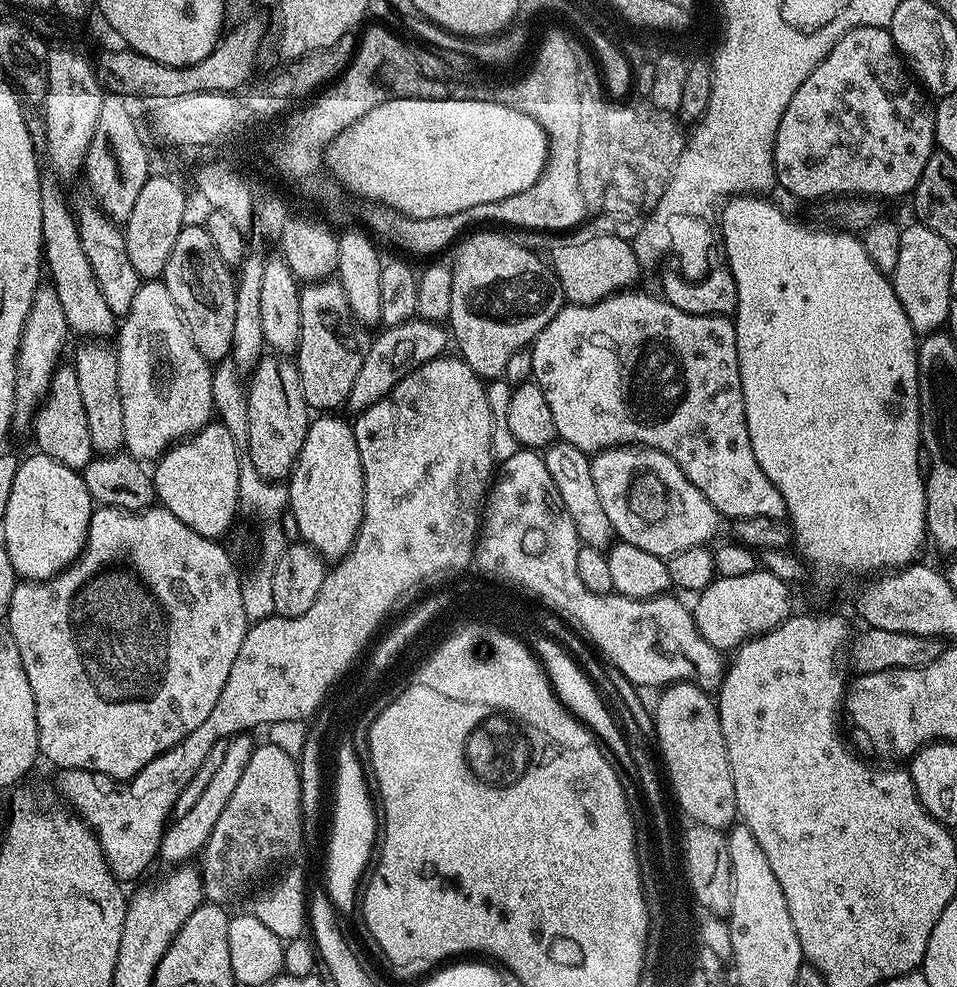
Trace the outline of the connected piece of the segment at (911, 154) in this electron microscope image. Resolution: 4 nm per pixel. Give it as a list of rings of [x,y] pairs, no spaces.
[[[862,26],[851,28],[841,40],[826,54],[826,58],[814,69],[794,90],[794,98],[790,98],[790,106],[786,106],[786,114],[782,114],[782,122],[778,122],[778,134],[774,142],[772,157],[776,163],[776,184],[784,187],[792,196],[800,200],[820,200],[825,198],[843,198],[855,196],[857,198],[881,198],[880,196],[904,196],[915,189],[918,178],[922,178],[922,170],[926,170],[926,162],[936,148],[936,114],[934,104],[926,95],[923,87],[914,79],[911,71],[906,67],[896,44],[892,40],[892,33],[887,28]]]

